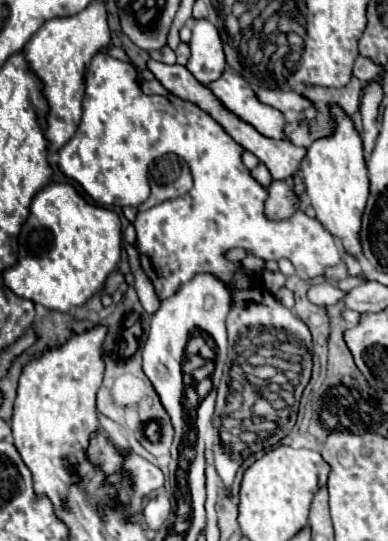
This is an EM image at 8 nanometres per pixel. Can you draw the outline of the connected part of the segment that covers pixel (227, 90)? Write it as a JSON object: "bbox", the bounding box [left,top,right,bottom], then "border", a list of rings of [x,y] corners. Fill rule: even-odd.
{"bbox":[209,72,287,138],"border":[[[223,72],[223,76],[209,86],[215,90],[215,96],[227,106],[227,110],[235,110],[239,118],[245,122],[251,122],[261,134],[267,134],[269,138],[287,138],[285,128],[285,116],[263,102],[259,102],[253,88],[235,72]]]}

